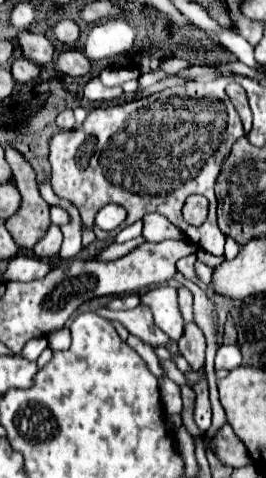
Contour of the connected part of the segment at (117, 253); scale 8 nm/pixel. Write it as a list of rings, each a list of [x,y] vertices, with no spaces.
[[[136,237],[136,239],[130,239],[130,241],[126,241],[126,243],[122,243],[122,245],[118,245],[118,243],[112,243],[112,245],[108,245],[108,247],[104,247],[98,255],[96,255],[96,261],[108,261],[108,259],[118,259],[118,257],[122,257],[122,255],[126,255],[130,249],[134,249],[136,245],[140,245],[140,243],[144,243],[144,239],[142,237]]]

